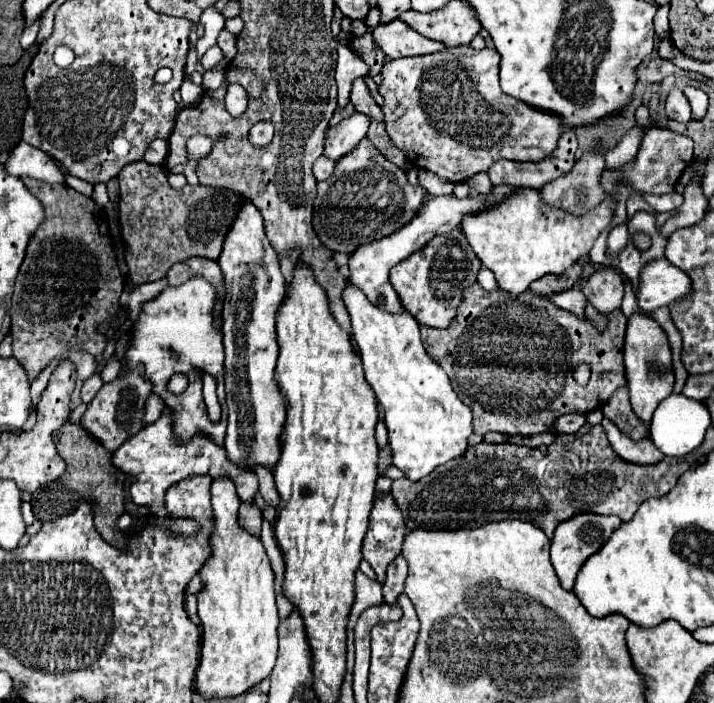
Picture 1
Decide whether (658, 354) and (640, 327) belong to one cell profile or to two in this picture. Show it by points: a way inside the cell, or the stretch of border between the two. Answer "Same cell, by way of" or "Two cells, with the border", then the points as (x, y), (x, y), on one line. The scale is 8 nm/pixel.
Same cell, by way of (649, 340)

